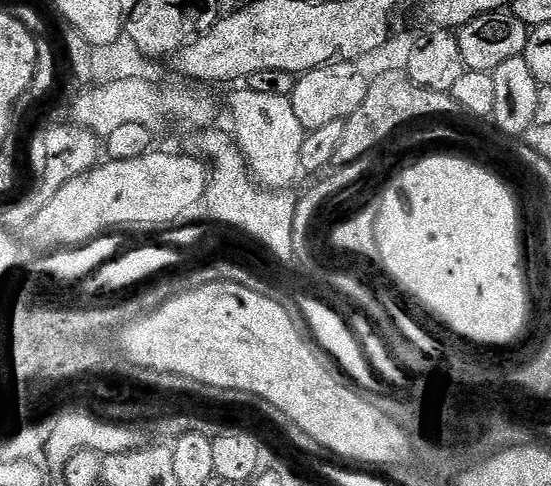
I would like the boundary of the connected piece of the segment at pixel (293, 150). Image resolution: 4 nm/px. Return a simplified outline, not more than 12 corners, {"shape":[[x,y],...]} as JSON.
{"shape":[[245,87],[232,133],[258,185],[289,190],[308,130],[289,97]]}

